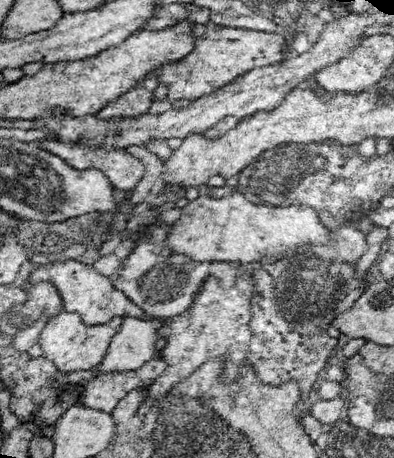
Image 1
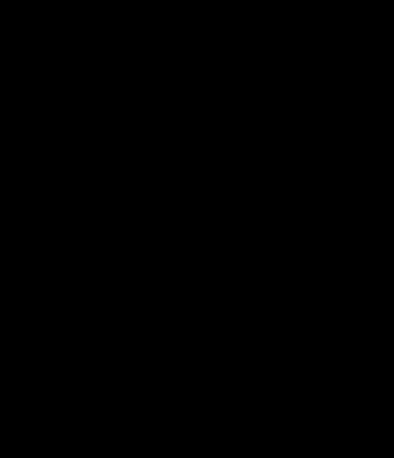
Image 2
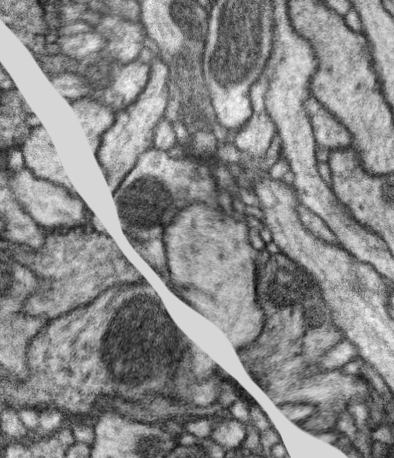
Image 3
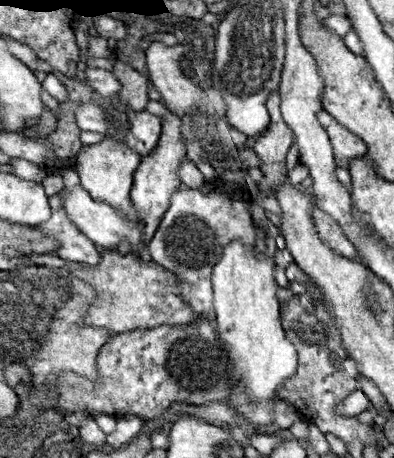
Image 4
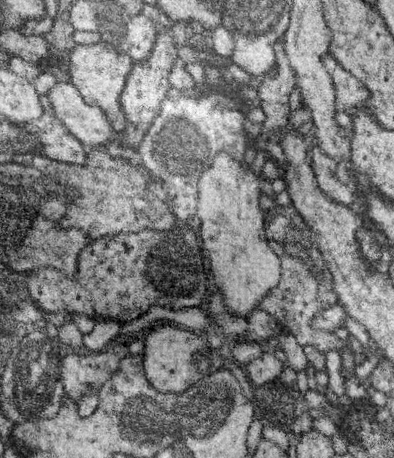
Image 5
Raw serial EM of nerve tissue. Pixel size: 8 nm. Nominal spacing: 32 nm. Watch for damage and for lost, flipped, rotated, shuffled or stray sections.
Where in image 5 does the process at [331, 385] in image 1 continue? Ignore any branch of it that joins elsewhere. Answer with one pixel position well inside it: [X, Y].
[86, 325]

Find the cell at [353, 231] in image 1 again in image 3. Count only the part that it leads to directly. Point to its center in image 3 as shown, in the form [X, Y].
[205, 392]

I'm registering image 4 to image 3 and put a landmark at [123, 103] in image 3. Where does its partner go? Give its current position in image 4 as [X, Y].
[145, 146]

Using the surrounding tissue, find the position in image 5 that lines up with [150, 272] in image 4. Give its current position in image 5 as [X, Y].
[137, 176]

